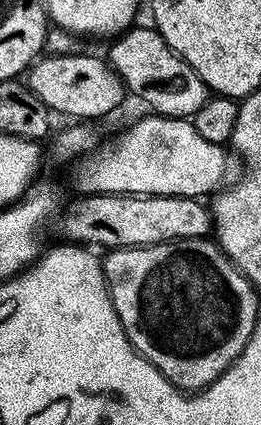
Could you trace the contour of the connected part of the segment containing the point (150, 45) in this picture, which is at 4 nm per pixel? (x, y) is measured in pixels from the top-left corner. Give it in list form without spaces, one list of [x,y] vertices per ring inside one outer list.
[[[150,25],[128,28],[114,39],[111,46],[109,64],[119,73],[124,87],[131,90],[156,114],[163,114],[167,118],[190,119],[205,104],[209,91],[193,72],[193,68],[180,54],[175,54],[173,48],[160,36],[158,30]]]

